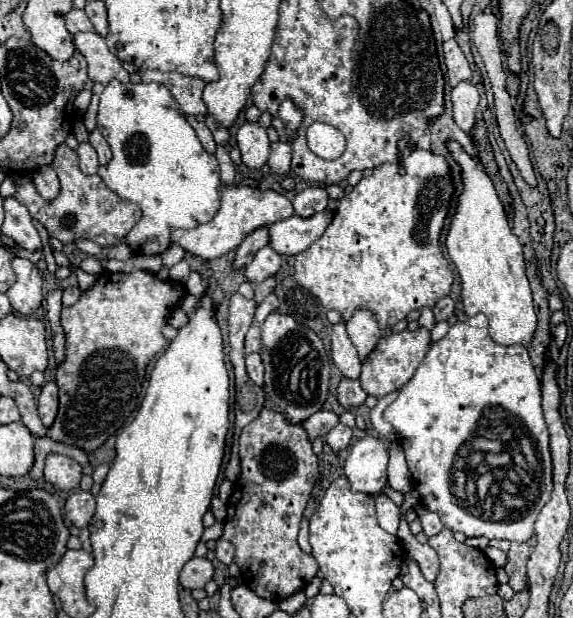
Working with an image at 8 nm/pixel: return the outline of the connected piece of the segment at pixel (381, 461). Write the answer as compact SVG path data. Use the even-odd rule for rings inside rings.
M366 436L358 440L344 462L344 474L352 484L352 492L374 494L380 492L386 482L388 466L388 448L380 438Z

